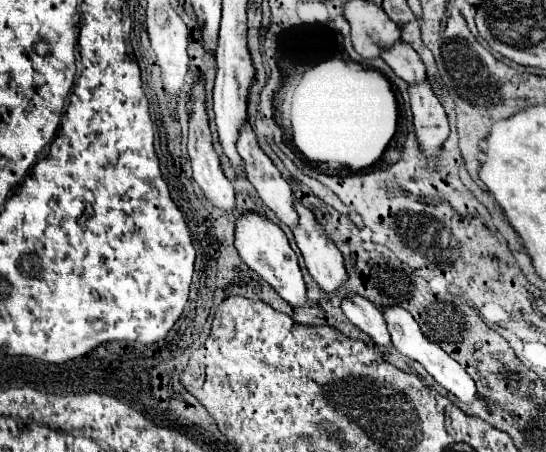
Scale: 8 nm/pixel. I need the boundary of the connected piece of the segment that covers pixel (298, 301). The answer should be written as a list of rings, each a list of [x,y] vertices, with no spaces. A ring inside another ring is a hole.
[[[244,214],[236,222],[236,242],[234,244],[236,244],[242,260],[258,276],[262,276],[290,306],[302,308],[306,304],[306,284],[304,284],[302,272],[298,266],[296,252],[290,248],[288,238],[276,224],[272,224],[270,220],[266,220],[264,216],[258,216],[258,214]]]

